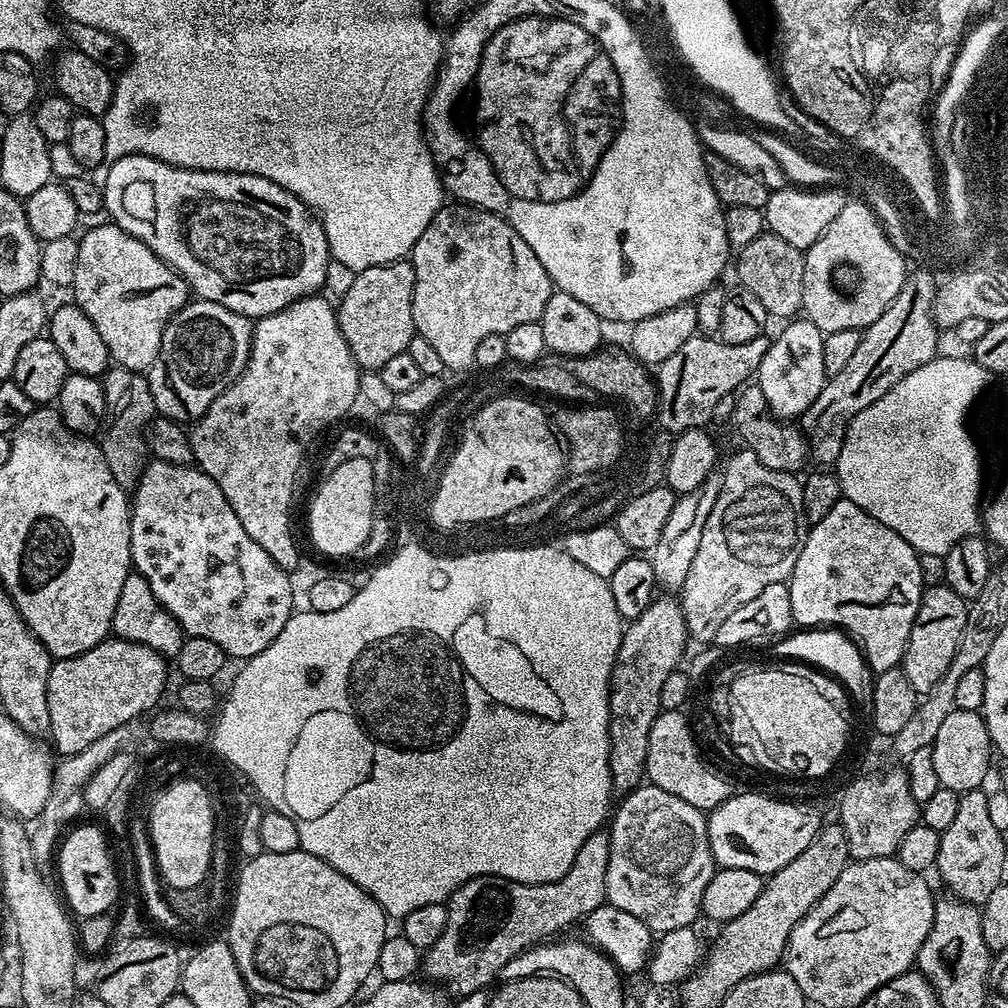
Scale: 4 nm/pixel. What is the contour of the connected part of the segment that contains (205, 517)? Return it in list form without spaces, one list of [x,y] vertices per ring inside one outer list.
[[[153,459],[144,465],[144,473],[140,476],[134,489],[134,495],[130,500],[130,511],[132,514],[130,554],[132,555],[133,569],[139,576],[146,578],[146,582],[150,582],[150,590],[154,590],[154,598],[158,598],[160,605],[180,623],[180,628],[188,636],[210,638],[210,642],[218,642],[218,646],[222,646],[224,653],[233,661],[243,662],[249,660],[251,656],[262,654],[262,650],[266,650],[266,646],[270,646],[270,642],[274,642],[274,638],[278,638],[278,634],[282,634],[282,626],[286,626],[286,622],[292,617],[294,611],[292,584],[288,581],[289,573],[280,568],[278,562],[274,562],[274,558],[270,558],[270,554],[266,554],[266,550],[262,550],[262,546],[258,546],[258,542],[254,542],[254,538],[250,538],[250,534],[246,534],[242,522],[238,522],[238,514],[234,514],[234,510],[230,510],[230,502],[226,502],[226,494],[222,494],[222,490],[218,490],[218,486],[206,473],[201,472],[195,466],[171,464],[165,460]]]

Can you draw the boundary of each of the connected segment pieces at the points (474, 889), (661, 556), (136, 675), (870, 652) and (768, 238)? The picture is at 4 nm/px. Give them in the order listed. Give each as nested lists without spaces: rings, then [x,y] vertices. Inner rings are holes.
[[[601,830],[590,834],[590,838],[582,842],[582,850],[578,850],[575,862],[570,866],[570,870],[566,870],[561,880],[549,884],[523,884],[497,876],[479,876],[458,886],[458,890],[452,892],[446,904],[448,917],[445,929],[438,940],[423,953],[423,975],[428,975],[427,979],[437,985],[446,986],[449,993],[457,992],[455,995],[460,998],[469,996],[471,992],[487,989],[516,956],[541,943],[545,938],[555,937],[560,934],[555,932],[560,932],[571,924],[579,925],[585,916],[606,903],[606,866],[610,866],[610,835]]]
[[[719,475],[708,476],[698,490],[683,493],[677,499],[674,510],[670,510],[670,518],[666,526],[662,526],[658,542],[650,549],[657,589],[676,594],[683,588],[686,574],[690,574],[690,566],[694,563],[694,554],[698,554],[698,542],[702,542],[702,530],[706,530],[706,518],[710,518],[710,510],[714,510],[714,502],[718,502],[720,497],[720,481]]]
[[[115,638],[103,640],[98,646],[77,656],[56,660],[52,665],[52,678],[46,682],[46,706],[50,710],[48,732],[53,744],[51,747],[57,753],[60,751],[61,757],[73,756],[78,754],[78,750],[86,750],[90,742],[102,738],[102,734],[110,734],[110,730],[131,725],[131,720],[138,719],[143,712],[150,711],[159,702],[160,695],[168,684],[168,668],[170,672],[169,661],[150,650],[150,646]]]
[[[841,498],[821,521],[809,527],[802,554],[798,554],[798,562],[786,583],[790,590],[792,618],[797,625],[808,630],[817,626],[843,630],[855,640],[856,647],[864,654],[864,663],[873,673],[901,667],[926,585],[922,578],[920,553],[912,549],[906,538],[894,534],[890,526],[882,526],[882,522],[866,514],[862,506],[854,506],[854,502]]]
[[[766,230],[761,236],[754,238],[754,242],[749,242],[745,248],[741,248],[735,253],[734,268],[735,264],[736,276],[740,279],[739,287],[743,291],[754,294],[754,298],[758,298],[758,302],[762,302],[762,306],[766,306],[769,317],[788,316],[784,318],[792,318],[803,309],[804,252],[801,249],[790,246],[790,242],[786,242],[782,238],[775,236],[773,232]]]

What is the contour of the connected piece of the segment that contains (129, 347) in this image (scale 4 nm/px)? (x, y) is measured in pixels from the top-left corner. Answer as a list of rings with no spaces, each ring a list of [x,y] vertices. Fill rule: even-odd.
[[[103,222],[92,228],[78,240],[78,267],[74,269],[74,282],[70,289],[71,299],[94,322],[102,342],[106,342],[109,357],[119,367],[135,372],[147,373],[148,367],[158,358],[164,328],[173,314],[190,300],[190,289],[186,281],[179,276],[150,246],[138,238],[126,234],[118,225]]]

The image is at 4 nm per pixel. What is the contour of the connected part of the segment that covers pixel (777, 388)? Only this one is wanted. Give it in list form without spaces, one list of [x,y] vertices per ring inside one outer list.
[[[796,318],[785,324],[788,325],[777,334],[776,340],[774,336],[774,339],[769,343],[766,350],[766,358],[762,358],[758,373],[758,383],[762,394],[766,394],[766,402],[775,416],[799,418],[812,405],[814,398],[818,398],[818,394],[824,388],[826,377],[822,366],[822,342],[824,341],[825,333],[820,332],[818,326],[814,326],[814,322],[810,322],[807,318]]]

